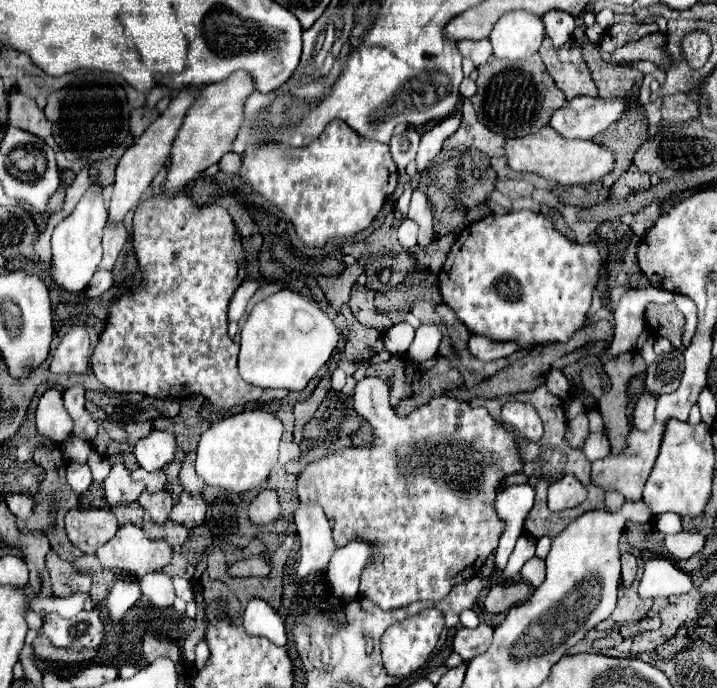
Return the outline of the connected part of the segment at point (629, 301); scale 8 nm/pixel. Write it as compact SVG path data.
M654 286L636 288L624 294L614 310L614 338L606 350L608 360L636 348L636 340L640 336L642 314L648 302L670 304L672 300L674 300L672 292L664 288L654 288Z

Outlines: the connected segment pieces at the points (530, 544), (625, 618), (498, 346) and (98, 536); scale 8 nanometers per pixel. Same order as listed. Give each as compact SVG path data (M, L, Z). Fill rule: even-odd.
M522 534L516 542L516 548L508 560L508 566L506 566L506 580L510 580L514 574L520 572L520 568L524 566L526 560L534 558L534 550L536 550L536 540L528 534Z
M634 582L630 588L620 586L620 594L618 594L618 606L612 612L612 616L606 620L610 622L612 628L622 626L622 624L632 624L642 620L652 608L652 600L644 600L638 596L638 582Z
M472 334L468 346L470 346L470 352L484 362L490 362L496 358L508 358L514 352L524 350L524 346L520 346L518 342L498 342L488 336L478 336L478 334Z
M70 510L66 514L66 534L70 542L84 554L94 554L118 530L116 516L110 510Z

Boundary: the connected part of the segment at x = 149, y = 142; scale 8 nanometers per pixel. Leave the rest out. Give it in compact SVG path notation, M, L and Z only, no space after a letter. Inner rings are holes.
M184 88L184 90L180 90L178 96L170 102L168 110L140 138L136 138L134 144L120 158L120 162L116 166L116 182L114 182L114 192L112 192L112 202L110 202L110 214L108 214L108 220L112 224L116 224L116 226L122 224L124 214L130 208L134 208L142 200L142 196L148 192L150 182L154 180L154 176L158 174L158 170L168 160L168 154L172 150L172 140L176 138L176 132L180 130L182 120L186 116L186 110L194 102L196 94L198 94L198 88Z

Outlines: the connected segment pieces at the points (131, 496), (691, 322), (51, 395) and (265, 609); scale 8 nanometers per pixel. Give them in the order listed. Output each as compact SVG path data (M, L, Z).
M114 464L110 476L104 480L104 492L106 492L106 502L110 506L114 504L126 504L126 502L136 502L142 484L132 480L130 472L124 468L124 464Z
M682 294L676 296L674 304L676 304L676 308L678 308L678 310L684 314L684 318L686 318L686 328L684 328L684 336L682 336L682 348L686 350L688 344L690 344L690 338L694 336L694 330L696 330L696 304L694 304L690 298L682 296Z
M50 388L40 398L38 410L36 410L36 428L42 436L48 436L52 442L58 442L58 444L62 444L66 436L72 434L74 424L72 424L72 418L66 414L60 390Z
M250 600L244 610L244 628L248 634L264 636L278 646L286 646L286 626L278 612L264 600Z

